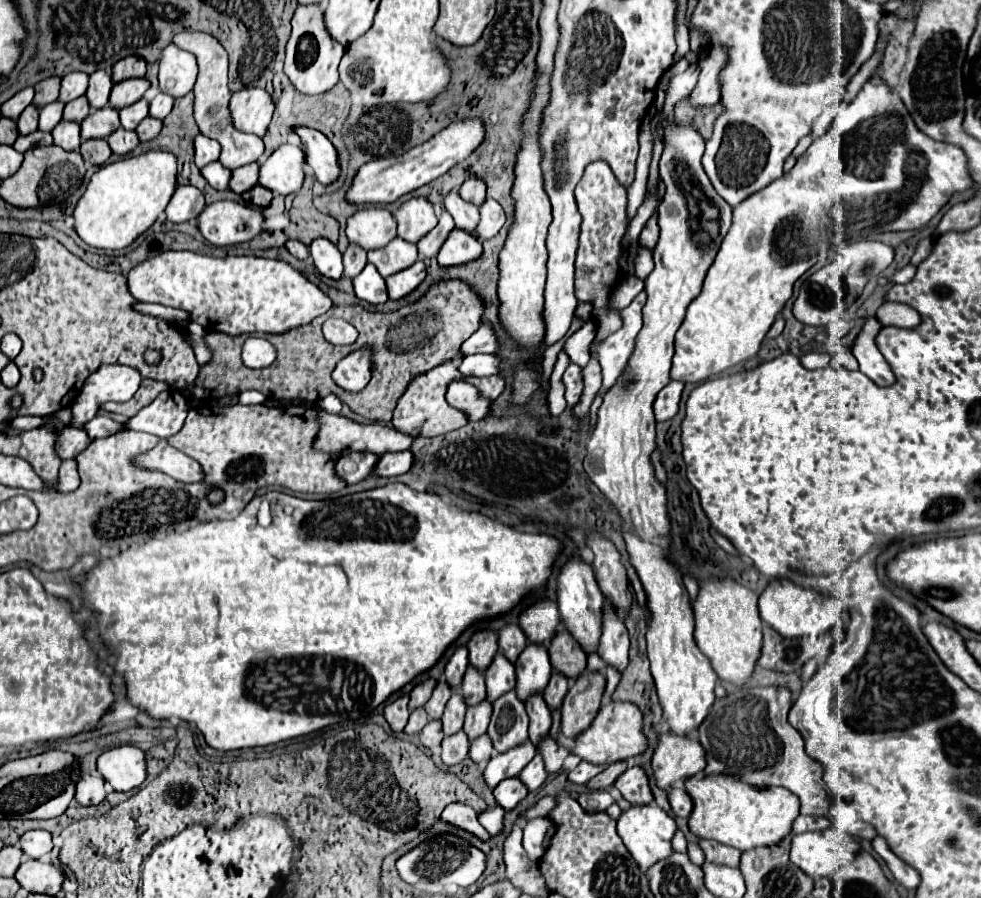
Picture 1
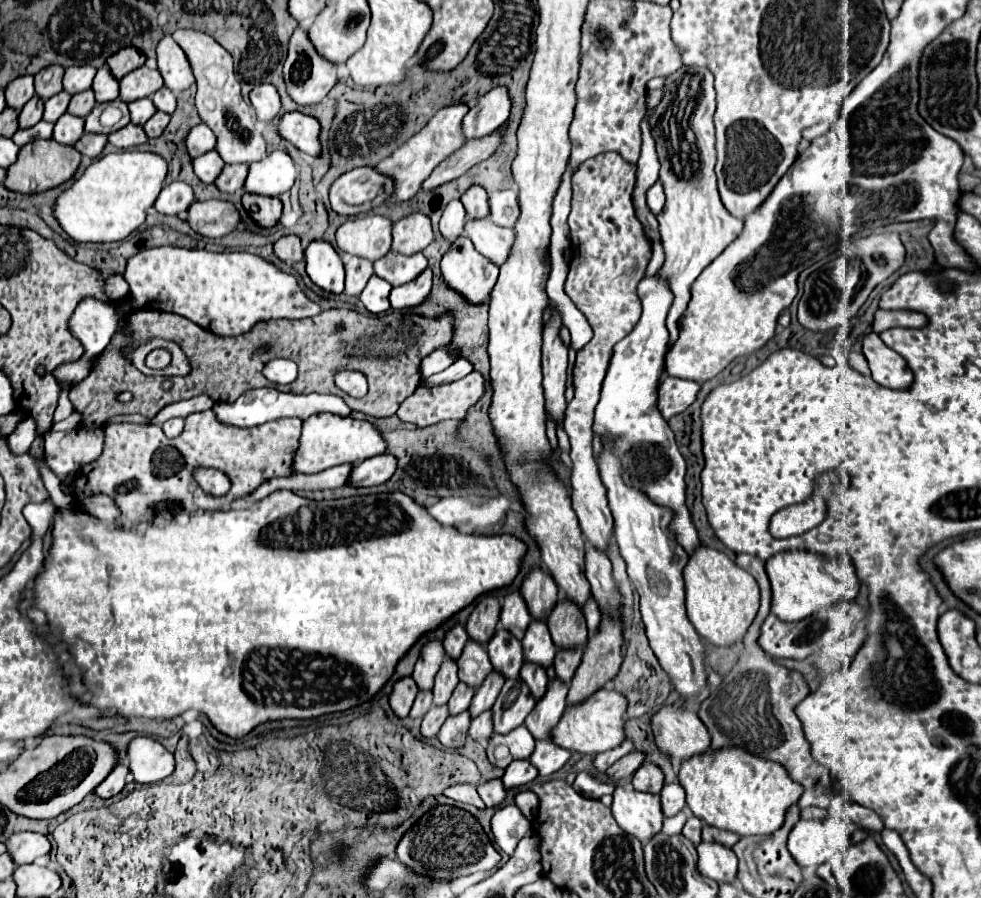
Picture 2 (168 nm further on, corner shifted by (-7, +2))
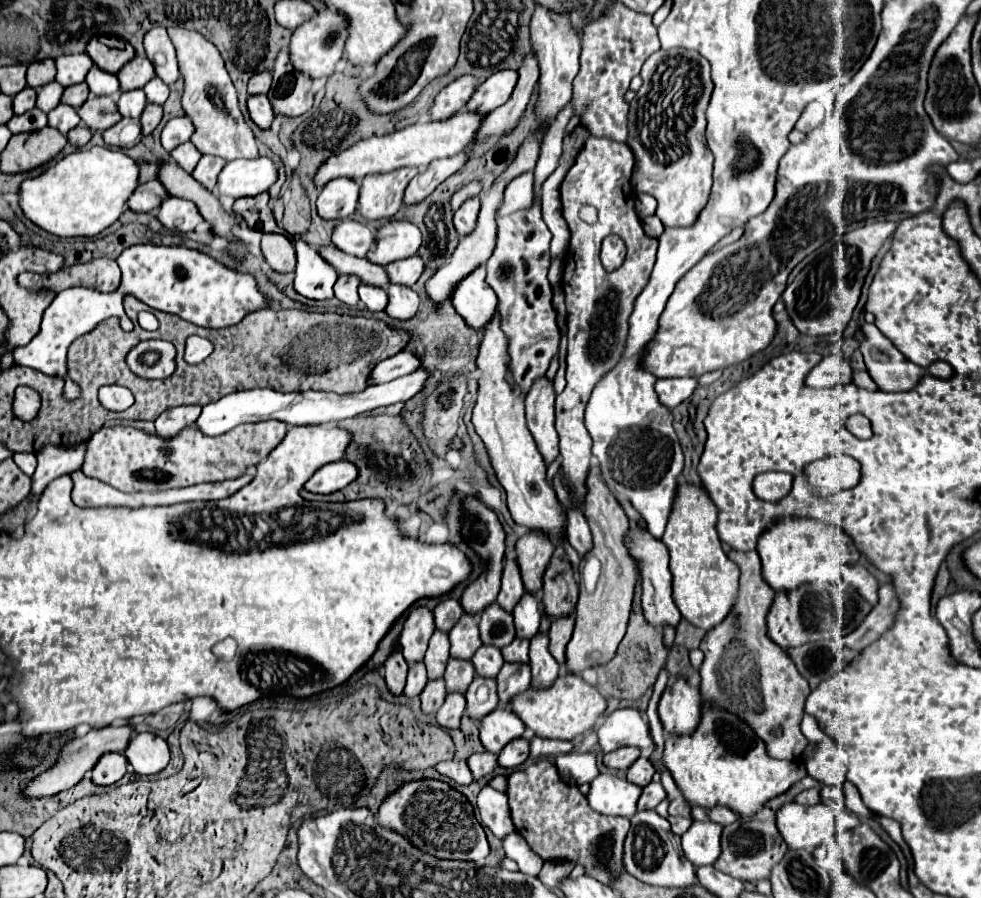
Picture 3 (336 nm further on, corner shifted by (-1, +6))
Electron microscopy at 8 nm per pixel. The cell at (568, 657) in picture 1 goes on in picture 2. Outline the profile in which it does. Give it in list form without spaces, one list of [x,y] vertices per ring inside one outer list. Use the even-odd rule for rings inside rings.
[[[562,598],[546,618],[546,624],[550,628],[552,640],[558,648],[576,648],[584,646],[584,640],[588,640],[588,628],[584,620],[584,612],[578,604],[574,604],[568,598]]]

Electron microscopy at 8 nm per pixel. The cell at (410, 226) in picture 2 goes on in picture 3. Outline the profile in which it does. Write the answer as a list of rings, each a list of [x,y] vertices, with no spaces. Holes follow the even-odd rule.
[[[388,220],[380,226],[376,234],[376,250],[368,252],[368,260],[380,266],[388,262],[408,258],[418,252],[422,242],[422,234],[412,222],[406,220]]]

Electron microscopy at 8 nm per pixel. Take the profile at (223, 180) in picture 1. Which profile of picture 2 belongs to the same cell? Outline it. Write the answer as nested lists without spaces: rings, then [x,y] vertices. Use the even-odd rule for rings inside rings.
[[[208,150],[208,152],[204,152],[202,156],[192,158],[194,174],[196,174],[200,180],[208,182],[208,184],[212,184],[212,180],[216,178],[216,172],[220,172],[222,166],[224,166],[224,160],[220,160],[220,156],[218,156],[216,150]]]

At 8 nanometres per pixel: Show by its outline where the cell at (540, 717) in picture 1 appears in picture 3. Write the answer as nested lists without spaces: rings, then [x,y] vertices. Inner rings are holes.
[[[516,638],[510,646],[502,650],[502,656],[506,662],[516,662],[516,664],[528,664],[528,640]]]

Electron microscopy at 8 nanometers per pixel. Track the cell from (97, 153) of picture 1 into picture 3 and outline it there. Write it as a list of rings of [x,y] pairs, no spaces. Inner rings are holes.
[[[80,124],[80,126],[76,126],[74,130],[68,132],[68,142],[76,148],[84,148],[90,142],[90,138],[92,138],[92,132],[84,124]]]

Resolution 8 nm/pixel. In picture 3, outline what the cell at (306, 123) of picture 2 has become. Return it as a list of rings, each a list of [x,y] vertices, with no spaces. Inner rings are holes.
[[[250,96],[248,98],[248,112],[250,112],[250,118],[264,130],[270,128],[276,118],[268,96]]]

